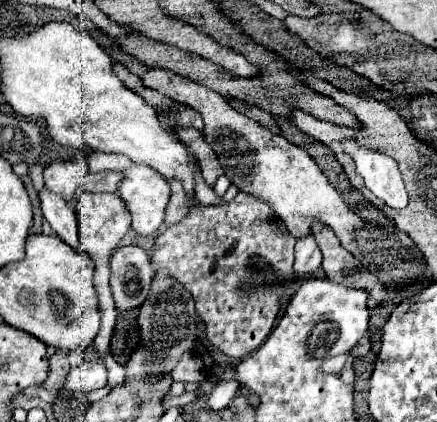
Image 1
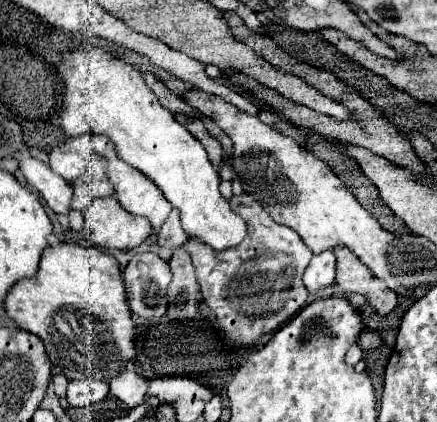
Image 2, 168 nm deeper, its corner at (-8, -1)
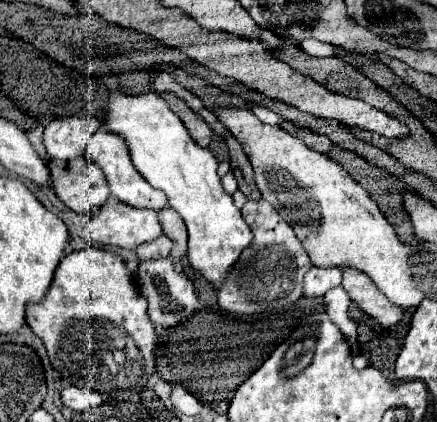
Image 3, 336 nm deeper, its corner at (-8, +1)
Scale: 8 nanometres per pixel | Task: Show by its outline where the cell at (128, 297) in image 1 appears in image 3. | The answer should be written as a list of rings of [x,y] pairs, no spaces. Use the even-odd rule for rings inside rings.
[[[168,258],[166,260],[140,262],[134,278],[136,278],[140,294],[148,300],[148,316],[154,324],[176,326],[180,320],[188,318],[192,314],[192,310],[196,308],[198,298],[196,298],[196,292],[192,288],[192,282]]]

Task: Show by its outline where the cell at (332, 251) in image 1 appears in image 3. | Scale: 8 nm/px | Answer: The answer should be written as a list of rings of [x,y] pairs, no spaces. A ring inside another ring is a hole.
[[[346,268],[342,272],[342,288],[368,316],[376,318],[382,326],[394,326],[402,318],[402,310],[396,308],[362,272]]]

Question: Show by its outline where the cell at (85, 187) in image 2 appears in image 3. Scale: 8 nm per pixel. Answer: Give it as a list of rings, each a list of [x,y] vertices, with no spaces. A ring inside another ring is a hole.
[[[86,156],[68,160],[68,162],[54,160],[54,162],[48,162],[48,168],[52,174],[52,188],[54,188],[56,196],[74,212],[94,214],[110,196],[104,172],[100,172],[100,168],[94,166]]]

